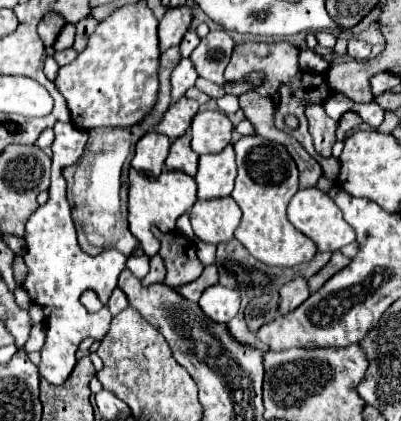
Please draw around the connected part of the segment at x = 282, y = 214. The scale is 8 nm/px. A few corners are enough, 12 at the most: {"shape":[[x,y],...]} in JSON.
{"shape":[[281,144],[233,146],[235,238],[269,266],[309,262],[317,246],[287,218],[299,190]]}

